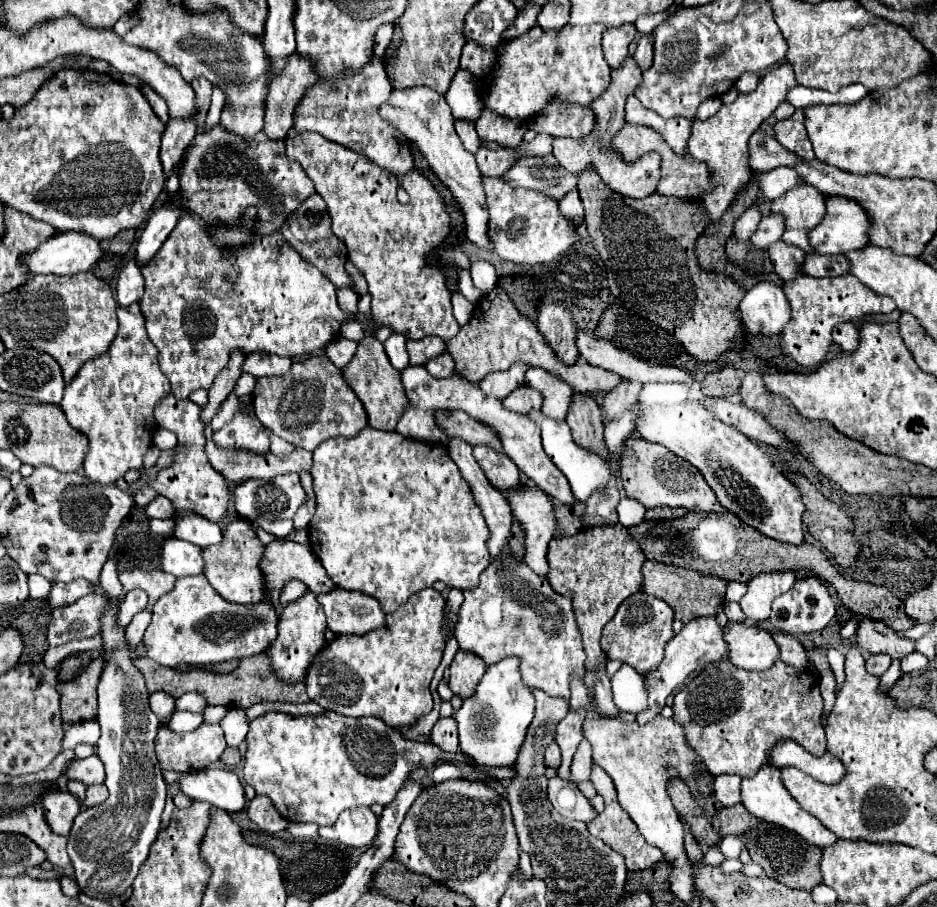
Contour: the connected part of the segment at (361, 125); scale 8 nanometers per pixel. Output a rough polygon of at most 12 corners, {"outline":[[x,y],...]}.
{"outline":[[380,58],[318,80],[294,110],[316,132],[394,176],[410,144],[378,116],[394,88]]}

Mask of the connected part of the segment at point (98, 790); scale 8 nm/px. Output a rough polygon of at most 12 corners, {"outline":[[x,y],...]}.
{"outline":[[88,786],[82,808],[92,808],[108,798],[104,786]]}

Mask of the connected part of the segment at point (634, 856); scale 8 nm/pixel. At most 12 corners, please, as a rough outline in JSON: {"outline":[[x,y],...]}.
{"outline":[[602,768],[590,782],[606,808],[586,824],[592,836],[620,852],[628,870],[646,870],[662,852],[642,838],[616,800]]}

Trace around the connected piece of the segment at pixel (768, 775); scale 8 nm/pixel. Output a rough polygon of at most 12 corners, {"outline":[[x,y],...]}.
{"outline":[[764,766],[742,780],[742,804],[752,816],[826,848],[836,836]]}

